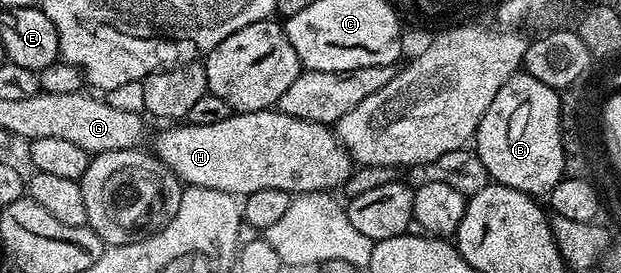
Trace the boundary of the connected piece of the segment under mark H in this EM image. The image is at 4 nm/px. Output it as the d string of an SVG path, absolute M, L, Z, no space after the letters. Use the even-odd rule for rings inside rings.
M276 108L260 109L254 113L233 113L228 116L222 121L213 121L210 125L177 123L172 127L165 127L165 130L154 139L151 152L186 186L211 187L215 191L227 191L234 195L264 189L278 189L291 195L327 193L340 190L353 174L353 158L341 146L336 132L328 125L295 119Z

